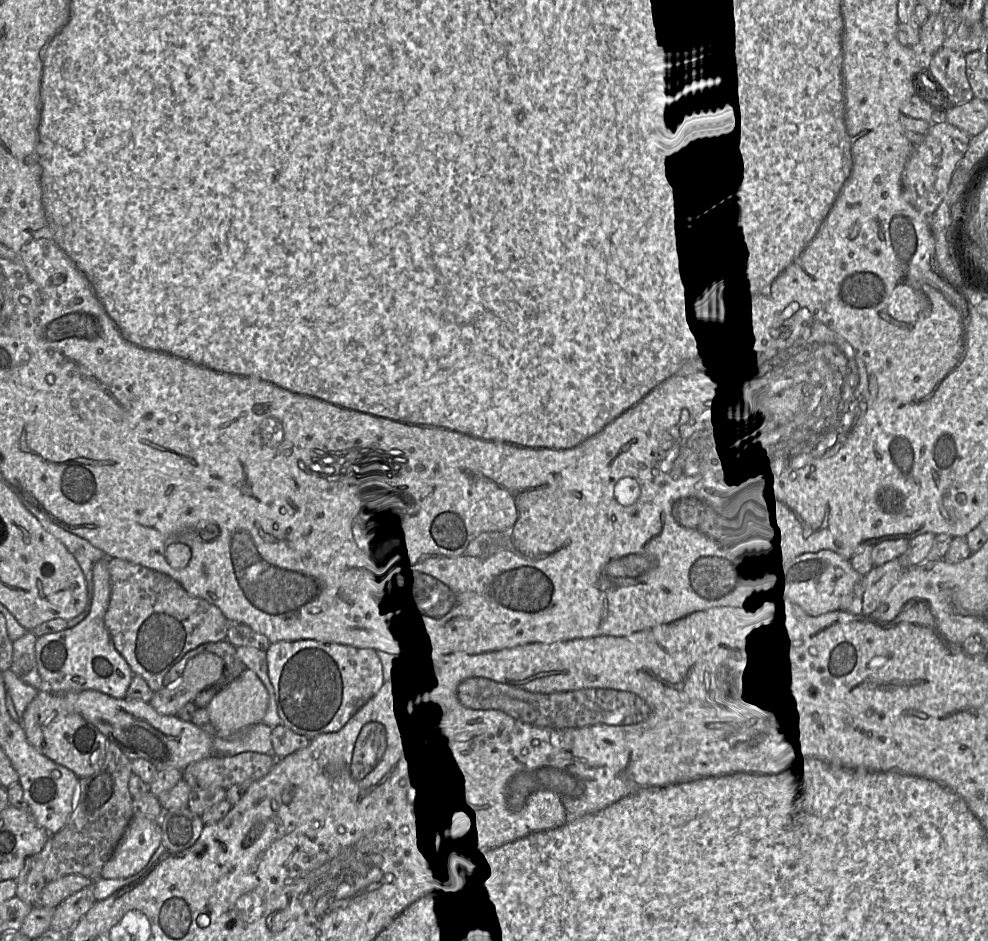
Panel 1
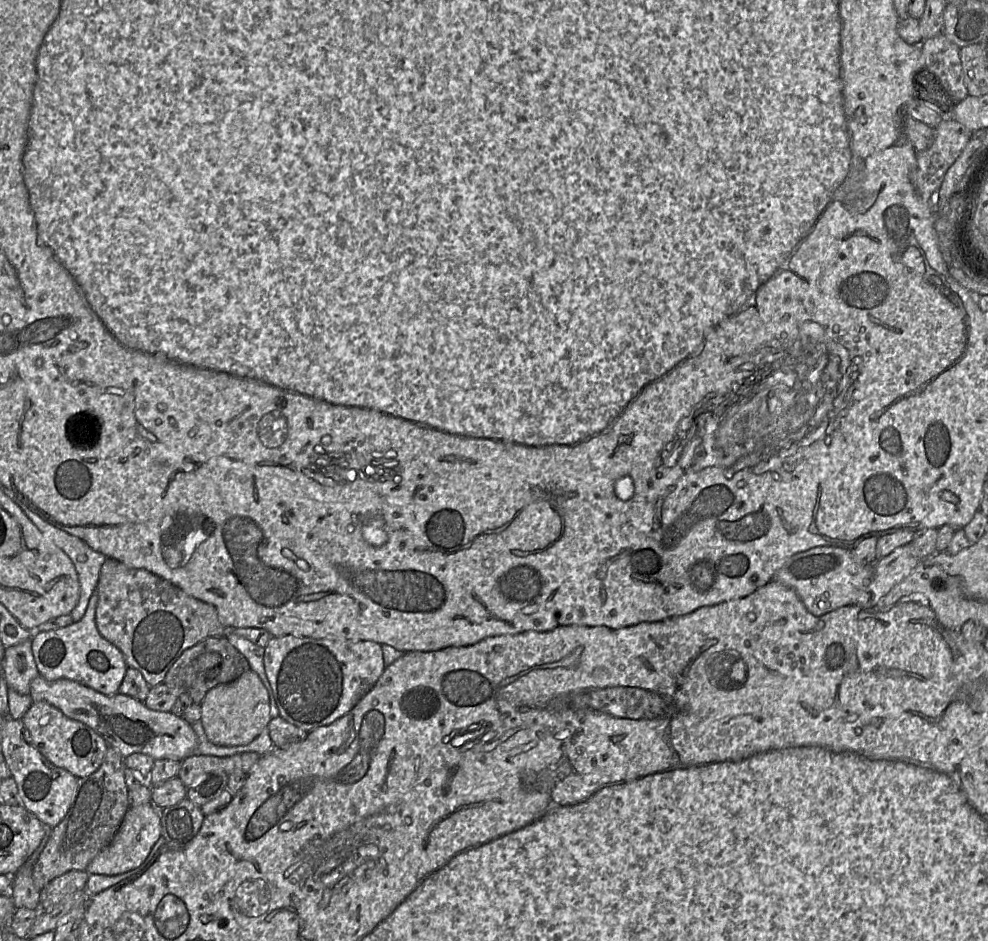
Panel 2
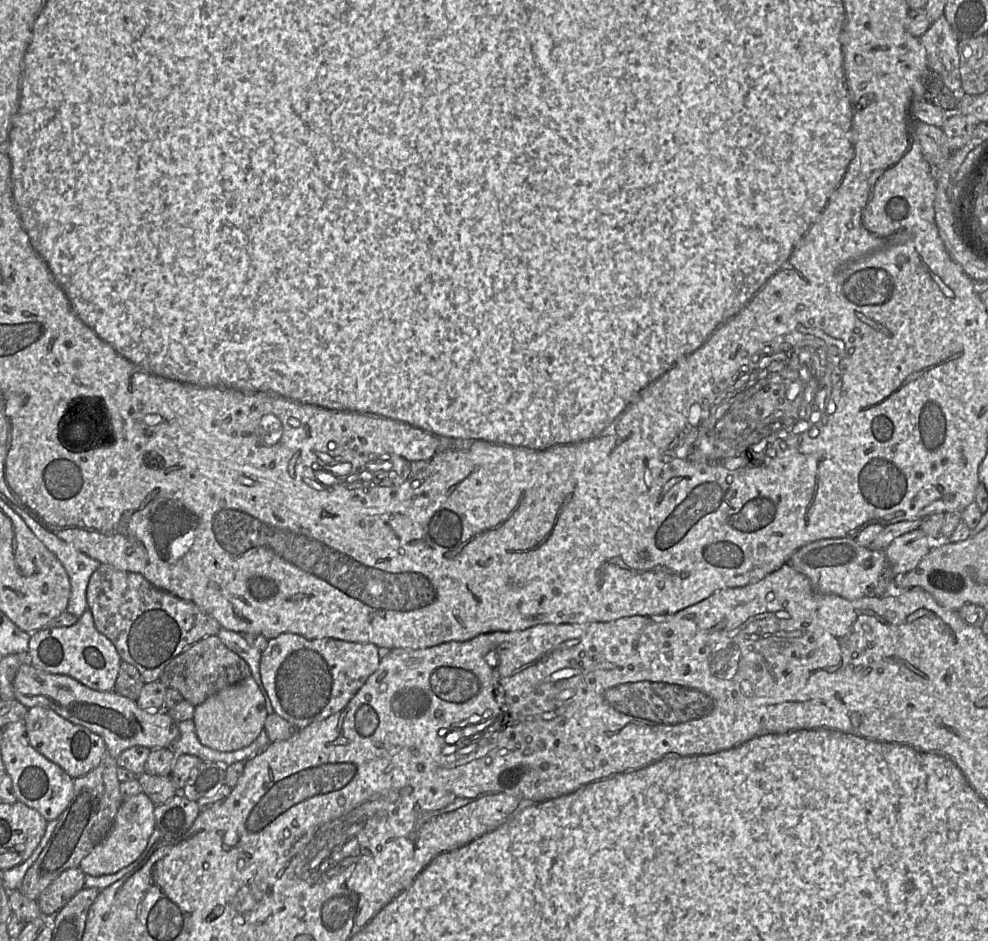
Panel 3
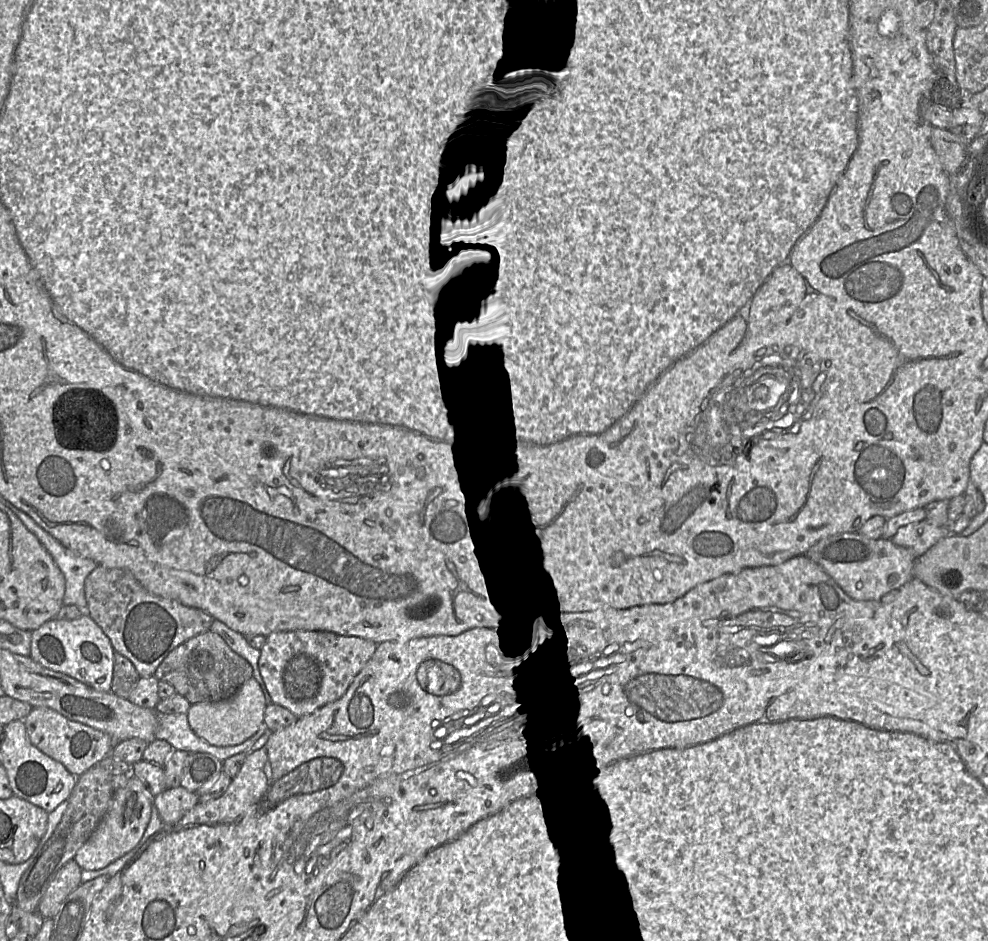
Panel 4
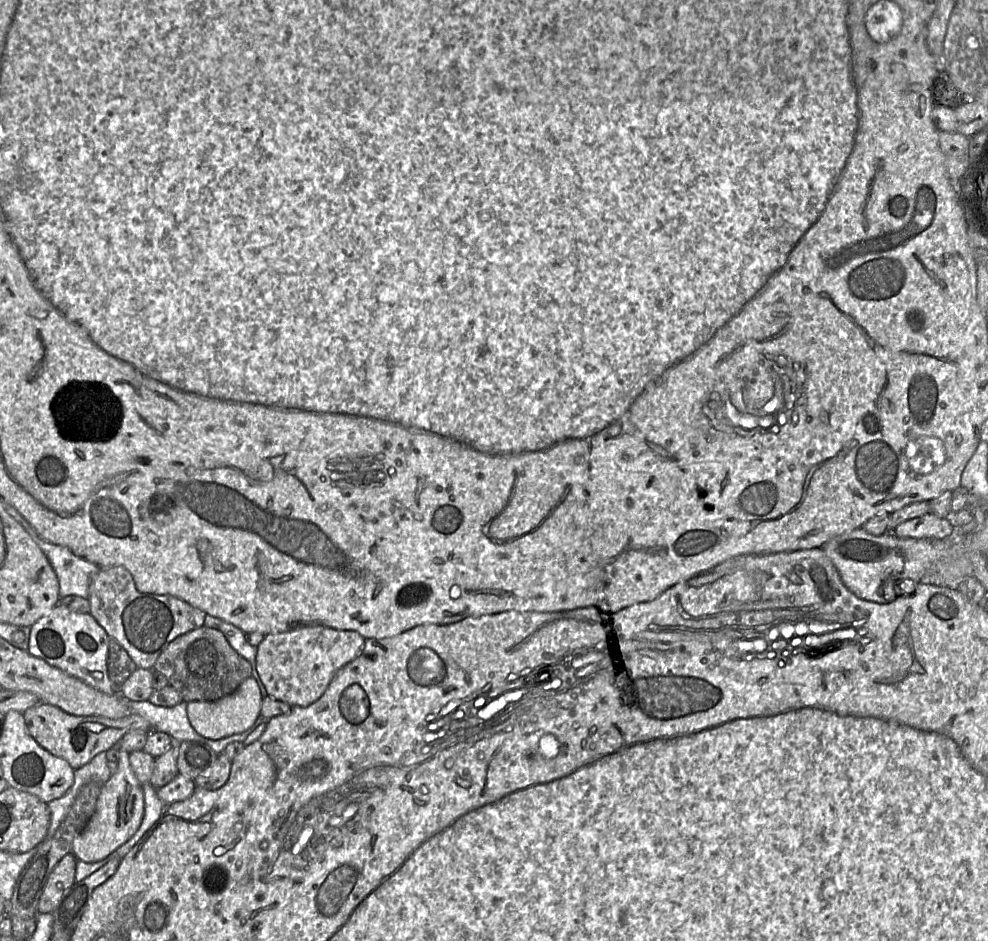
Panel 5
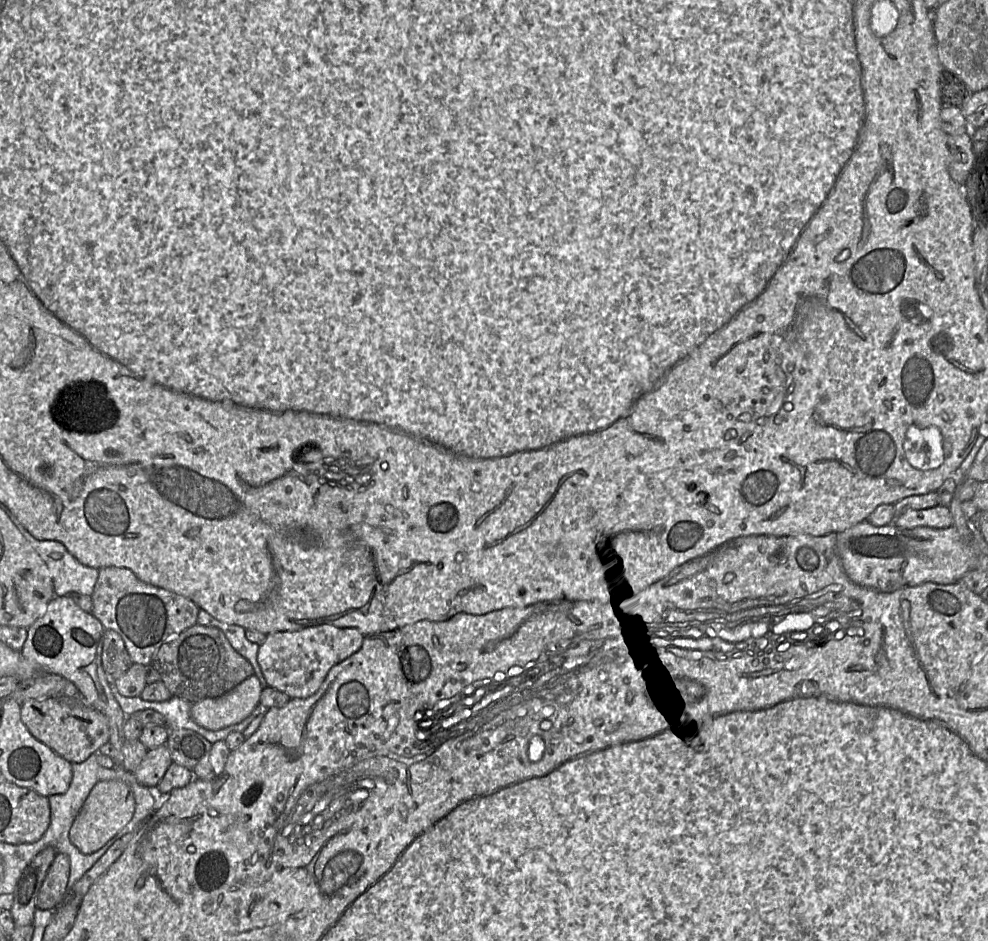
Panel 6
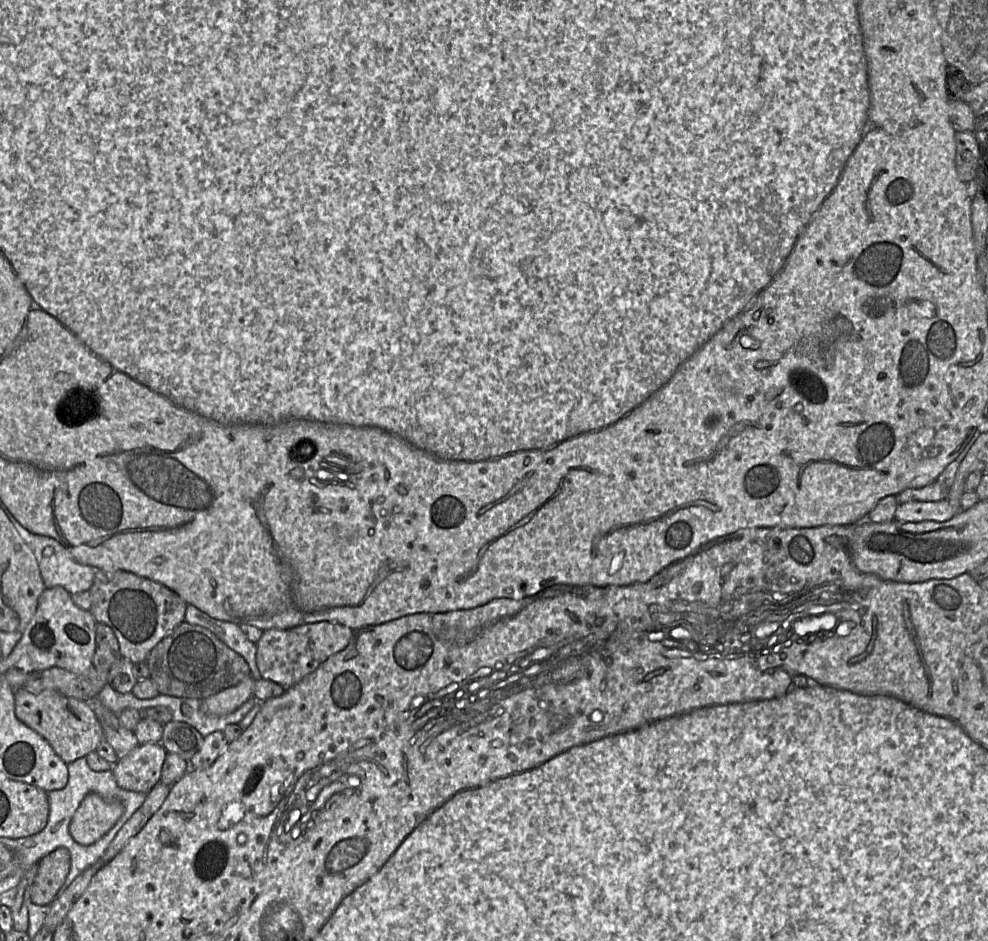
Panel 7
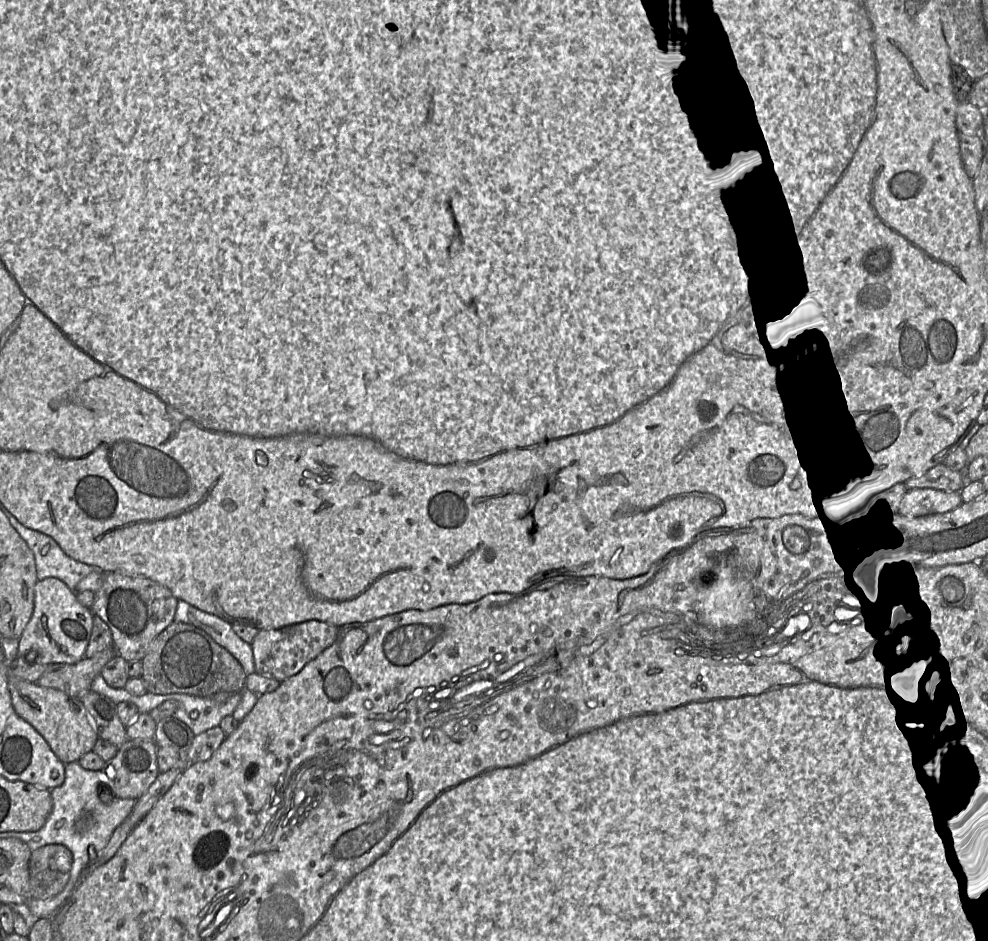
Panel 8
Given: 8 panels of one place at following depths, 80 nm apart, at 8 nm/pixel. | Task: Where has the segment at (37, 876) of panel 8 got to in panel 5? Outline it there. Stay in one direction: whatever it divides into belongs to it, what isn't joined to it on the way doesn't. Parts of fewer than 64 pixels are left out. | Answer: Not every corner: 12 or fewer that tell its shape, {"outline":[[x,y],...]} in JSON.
{"outline":[[65,855],[51,872],[38,913],[52,913],[75,883],[76,858]]}

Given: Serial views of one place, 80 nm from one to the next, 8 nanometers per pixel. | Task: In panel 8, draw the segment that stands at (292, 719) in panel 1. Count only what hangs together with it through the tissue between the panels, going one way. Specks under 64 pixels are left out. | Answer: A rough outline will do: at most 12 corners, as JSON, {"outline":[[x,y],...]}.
{"outline":[[338,626],[259,630],[255,673],[283,682],[331,646]]}

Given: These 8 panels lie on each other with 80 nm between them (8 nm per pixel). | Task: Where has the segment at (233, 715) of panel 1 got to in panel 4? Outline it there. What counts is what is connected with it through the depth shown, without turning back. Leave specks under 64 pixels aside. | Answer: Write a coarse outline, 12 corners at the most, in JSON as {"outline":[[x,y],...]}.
{"outline":[[252,676],[227,699],[192,704],[187,718],[214,746],[242,744],[264,723]]}

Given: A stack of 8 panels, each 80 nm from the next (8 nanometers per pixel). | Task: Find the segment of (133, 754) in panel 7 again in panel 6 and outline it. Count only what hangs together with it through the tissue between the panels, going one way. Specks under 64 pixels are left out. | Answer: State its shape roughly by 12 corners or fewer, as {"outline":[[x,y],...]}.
{"outline":[[166,745],[147,751],[133,775],[153,790],[172,762]]}

